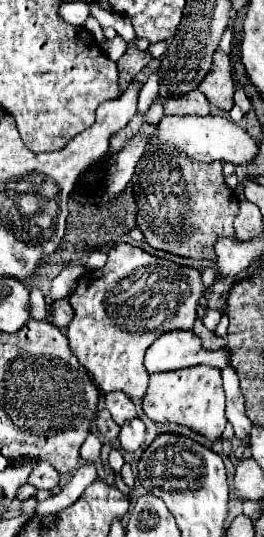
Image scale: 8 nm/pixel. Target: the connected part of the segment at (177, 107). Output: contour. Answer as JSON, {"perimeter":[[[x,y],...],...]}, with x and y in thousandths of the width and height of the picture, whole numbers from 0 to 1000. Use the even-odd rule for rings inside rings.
{"perimeter":[[[750,166],[705,173],[689,181],[629,184],[614,192],[614,199],[621,199],[621,214],[667,214],[667,218],[697,218],[697,214],[788,214],[795,210],[788,184]]]}

